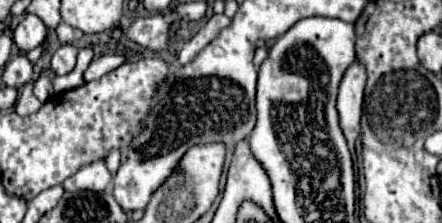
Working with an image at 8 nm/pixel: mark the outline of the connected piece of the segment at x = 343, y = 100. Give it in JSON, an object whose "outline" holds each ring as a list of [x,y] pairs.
{"outline":[[[354,62],[350,70],[346,70],[340,92],[338,92],[338,114],[340,126],[348,140],[348,147],[352,153],[354,169],[357,175],[358,167],[355,155],[356,138],[360,136],[360,118],[362,118],[362,102],[364,102],[364,86],[366,86],[366,72],[360,62]]]}

